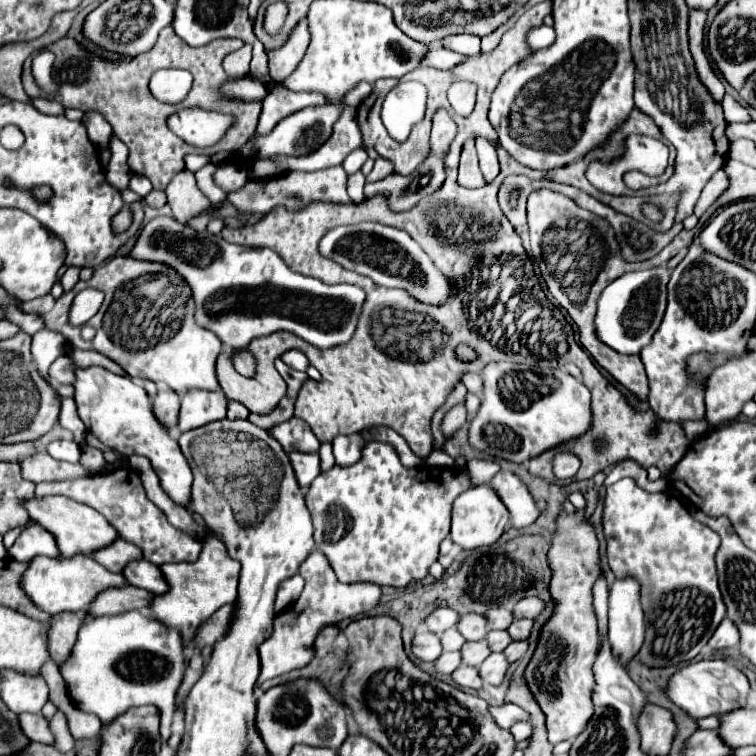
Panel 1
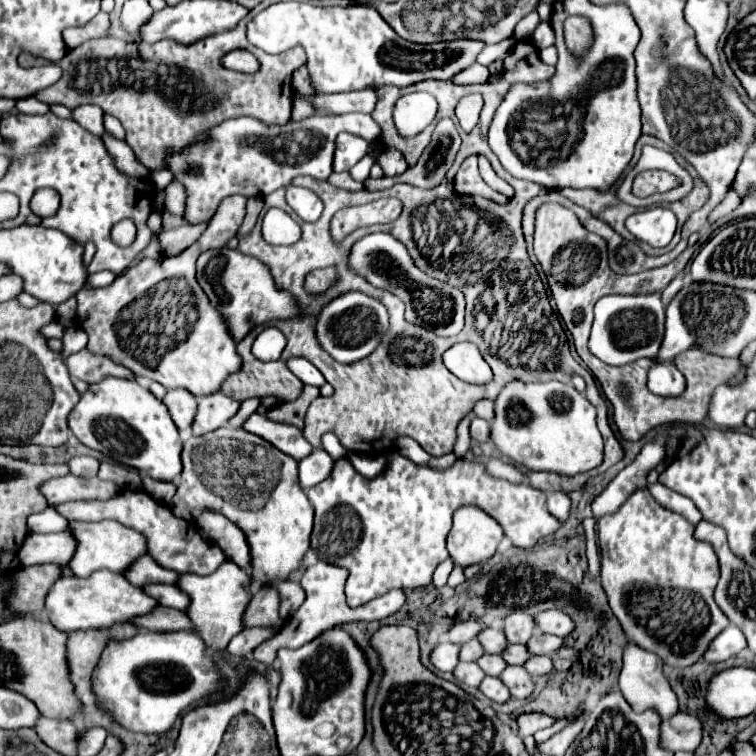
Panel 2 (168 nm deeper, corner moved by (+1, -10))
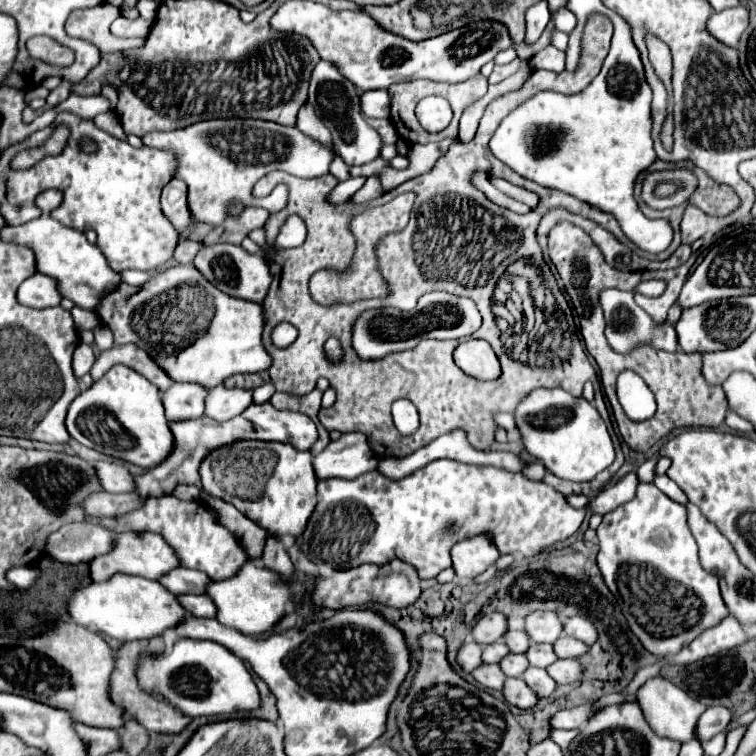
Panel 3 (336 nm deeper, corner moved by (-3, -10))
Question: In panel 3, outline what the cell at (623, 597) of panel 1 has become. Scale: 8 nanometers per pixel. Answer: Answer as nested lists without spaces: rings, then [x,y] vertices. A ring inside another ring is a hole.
[[[655,676],[649,678],[639,690],[637,690],[637,702],[643,710],[645,720],[649,722],[649,726],[665,736],[665,738],[673,738],[679,742],[689,742],[693,740],[693,726],[697,724],[697,718],[701,716],[701,712],[705,710],[705,706],[701,702],[697,702],[695,698],[691,698],[685,690],[681,690],[679,686],[675,686],[671,680],[663,678],[663,676]]]

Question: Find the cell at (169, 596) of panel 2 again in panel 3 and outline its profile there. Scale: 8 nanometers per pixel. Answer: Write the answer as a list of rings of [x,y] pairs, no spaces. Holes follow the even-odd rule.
[[[187,594],[187,596],[177,596],[179,604],[185,606],[185,612],[193,614],[193,616],[205,616],[205,618],[213,618],[215,616],[215,606],[211,602],[211,598],[207,594],[201,594],[201,596],[193,596],[193,594]]]

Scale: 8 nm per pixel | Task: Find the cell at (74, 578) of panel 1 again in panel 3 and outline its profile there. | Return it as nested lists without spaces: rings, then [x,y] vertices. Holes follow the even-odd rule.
[[[113,574],[105,582],[89,582],[75,588],[67,600],[67,616],[79,626],[95,628],[101,634],[125,642],[163,634],[163,630],[177,626],[177,622],[185,618],[185,610],[169,590],[161,588],[159,582],[129,574]]]

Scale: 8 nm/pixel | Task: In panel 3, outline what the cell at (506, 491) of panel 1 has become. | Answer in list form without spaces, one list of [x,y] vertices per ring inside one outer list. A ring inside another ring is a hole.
[[[435,460],[401,480],[383,478],[375,470],[361,474],[355,480],[319,480],[317,496],[319,502],[309,518],[307,530],[303,532],[301,548],[311,560],[323,560],[331,568],[343,570],[361,564],[383,566],[399,558],[415,566],[421,580],[435,578],[441,570],[449,568],[449,550],[463,538],[471,538],[479,532],[491,532],[501,554],[523,552],[523,556],[535,556],[545,546],[567,540],[571,534],[575,534],[585,516],[585,510],[571,508],[563,494],[555,492],[543,482],[533,482],[521,474],[513,474],[495,466],[473,466],[455,460]]]

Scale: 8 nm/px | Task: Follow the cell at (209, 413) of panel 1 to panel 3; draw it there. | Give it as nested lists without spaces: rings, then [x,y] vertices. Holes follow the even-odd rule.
[[[223,384],[213,388],[205,400],[205,416],[215,422],[227,422],[229,418],[241,414],[253,398],[251,390],[245,388],[225,388]]]

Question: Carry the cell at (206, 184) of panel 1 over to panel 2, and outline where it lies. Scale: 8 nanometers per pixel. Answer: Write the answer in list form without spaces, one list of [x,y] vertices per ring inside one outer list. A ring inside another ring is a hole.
[[[353,112],[353,114],[317,114],[311,116],[307,120],[301,122],[287,122],[283,126],[267,126],[263,122],[259,122],[257,118],[231,118],[221,122],[219,126],[215,126],[213,130],[201,132],[197,134],[197,138],[181,148],[179,152],[167,152],[167,170],[173,172],[173,180],[183,184],[185,188],[185,214],[183,218],[189,224],[203,224],[209,222],[211,216],[215,214],[219,202],[225,196],[231,194],[241,194],[247,198],[253,196],[267,196],[273,190],[291,184],[291,180],[295,176],[313,176],[319,180],[327,180],[329,174],[333,172],[333,150],[335,150],[335,138],[339,132],[351,132],[357,134],[361,138],[365,138],[367,142],[375,142],[377,138],[381,138],[381,128],[377,126],[377,122],[373,122],[371,114],[361,114],[361,112]],[[193,168],[199,168],[199,174],[193,174]]]

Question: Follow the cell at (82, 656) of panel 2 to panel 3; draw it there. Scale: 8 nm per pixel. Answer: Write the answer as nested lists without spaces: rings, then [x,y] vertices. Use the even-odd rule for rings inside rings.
[[[153,636],[151,640],[133,640],[133,642],[123,642],[119,650],[115,650],[113,654],[113,672],[111,672],[111,680],[109,680],[109,698],[123,708],[123,712],[131,718],[135,718],[143,728],[147,728],[149,732],[167,732],[167,734],[177,734],[181,732],[191,718],[177,714],[177,710],[173,710],[173,706],[169,706],[165,700],[157,698],[157,696],[149,696],[145,692],[141,692],[137,688],[137,680],[135,680],[135,662],[137,662],[137,654],[141,652],[155,652],[161,654],[165,650],[163,638],[161,636]]]

